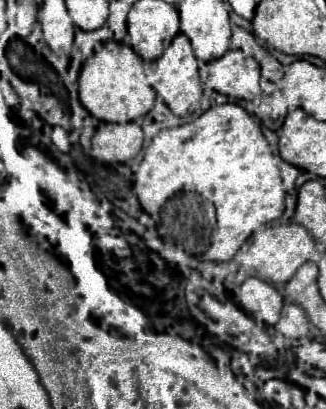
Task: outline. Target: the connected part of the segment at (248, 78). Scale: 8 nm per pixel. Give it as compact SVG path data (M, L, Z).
M229 50L217 60L201 66L201 80L207 88L245 102L261 96L261 66L243 50Z

